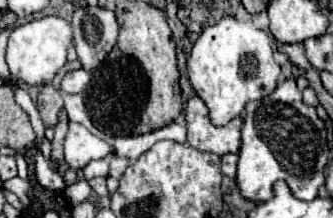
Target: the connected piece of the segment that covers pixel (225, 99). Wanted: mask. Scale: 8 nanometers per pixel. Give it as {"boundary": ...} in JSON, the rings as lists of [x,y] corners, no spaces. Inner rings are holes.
{"boundary":[[[231,16],[207,26],[193,44],[187,60],[189,82],[197,96],[207,104],[215,126],[225,126],[229,120],[241,116],[249,102],[271,94],[277,86],[279,74],[281,68],[273,58],[269,34],[255,28],[253,22],[239,22]]]}

